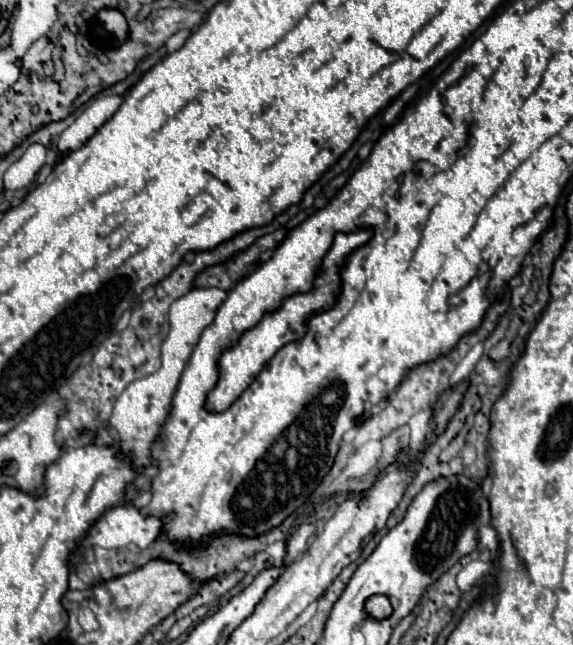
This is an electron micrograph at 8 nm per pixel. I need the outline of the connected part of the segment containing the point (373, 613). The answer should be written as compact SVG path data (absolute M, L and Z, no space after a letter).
M372 594L364 602L364 612L366 612L368 618L384 620L384 618L392 616L392 604L390 604L388 596L384 596L384 594Z

